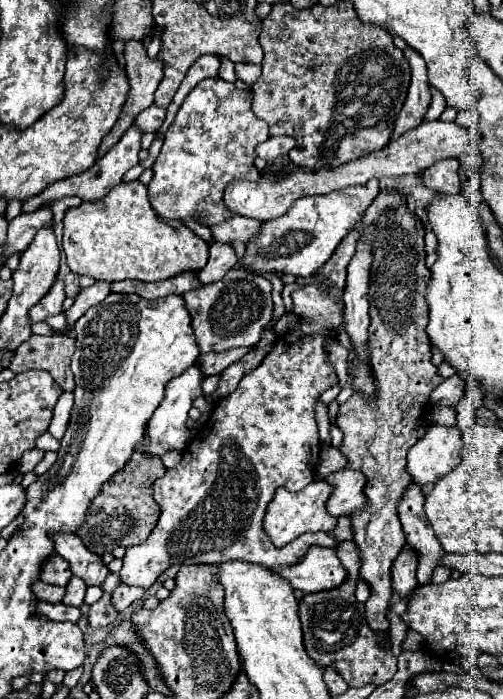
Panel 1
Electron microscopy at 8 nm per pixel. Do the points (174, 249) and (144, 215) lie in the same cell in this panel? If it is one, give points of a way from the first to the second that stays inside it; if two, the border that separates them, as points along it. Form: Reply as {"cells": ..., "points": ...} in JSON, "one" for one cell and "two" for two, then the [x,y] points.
{"cells":"one","points":[[157,244]]}

